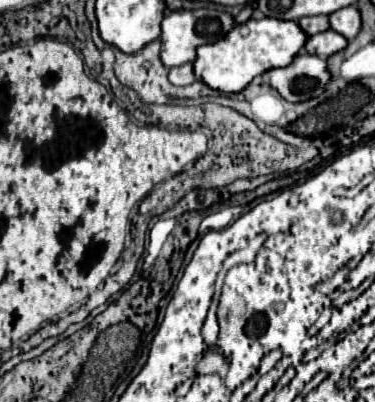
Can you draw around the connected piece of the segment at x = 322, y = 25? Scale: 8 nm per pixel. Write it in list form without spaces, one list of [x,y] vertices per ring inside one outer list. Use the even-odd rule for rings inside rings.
[[[308,16],[308,18],[300,18],[298,24],[302,26],[302,30],[308,36],[314,36],[318,32],[328,30],[328,16]]]

